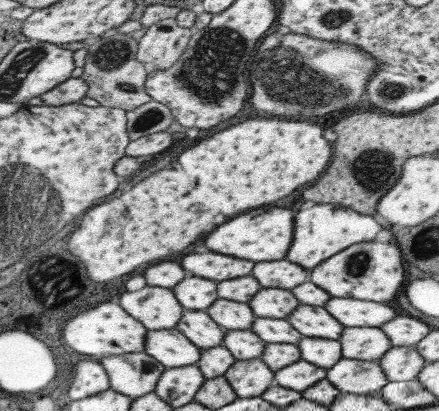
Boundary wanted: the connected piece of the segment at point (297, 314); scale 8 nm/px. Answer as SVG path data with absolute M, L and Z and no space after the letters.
M297 306L291 312L289 322L301 336L327 338L327 340L337 340L343 328L323 308L317 306Z

